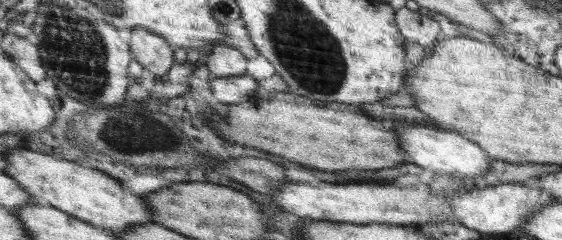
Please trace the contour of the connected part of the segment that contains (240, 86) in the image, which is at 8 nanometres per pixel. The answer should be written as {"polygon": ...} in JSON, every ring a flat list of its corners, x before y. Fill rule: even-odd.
{"polygon":[[248,74,210,78,209,86,212,95,223,104,250,101,252,97,258,97,258,93,260,93,258,80]]}

